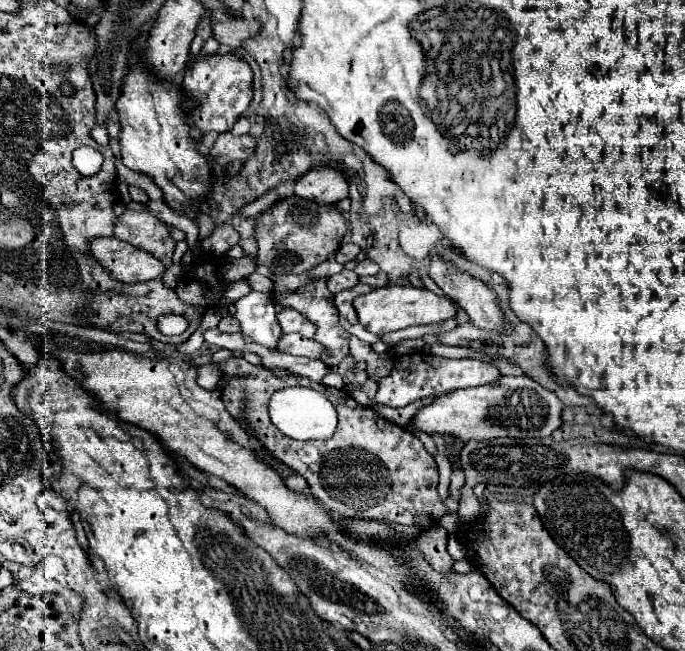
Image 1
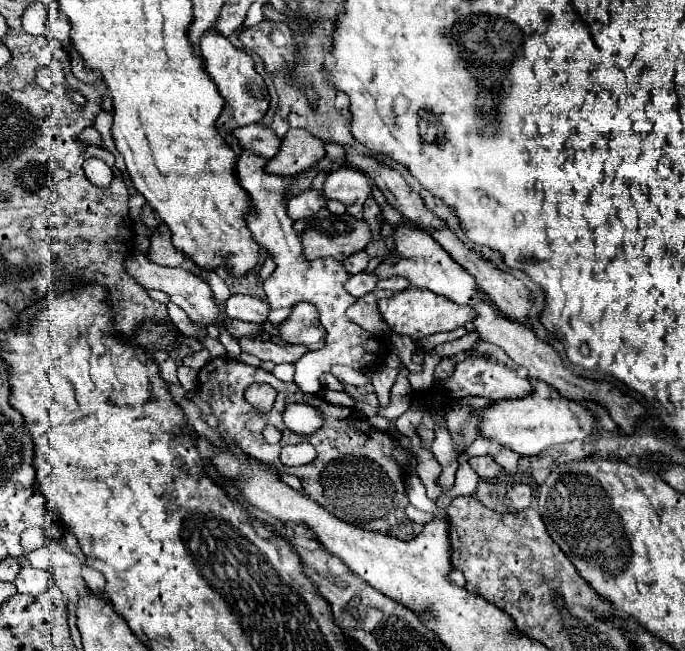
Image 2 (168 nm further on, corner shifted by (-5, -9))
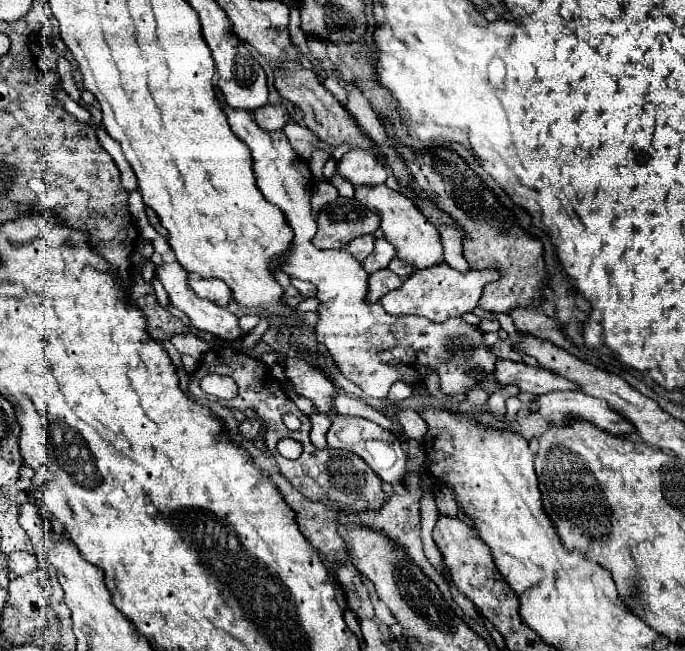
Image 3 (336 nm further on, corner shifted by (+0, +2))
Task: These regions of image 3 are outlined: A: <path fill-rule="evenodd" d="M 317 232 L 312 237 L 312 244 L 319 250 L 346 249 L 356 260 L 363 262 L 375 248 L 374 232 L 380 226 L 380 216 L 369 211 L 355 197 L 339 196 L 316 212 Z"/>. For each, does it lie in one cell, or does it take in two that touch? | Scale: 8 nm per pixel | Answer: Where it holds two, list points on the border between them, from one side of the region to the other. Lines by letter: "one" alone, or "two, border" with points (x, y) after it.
A: two, border (372, 235), (370, 233), (360, 235), (352, 239), (345, 248)

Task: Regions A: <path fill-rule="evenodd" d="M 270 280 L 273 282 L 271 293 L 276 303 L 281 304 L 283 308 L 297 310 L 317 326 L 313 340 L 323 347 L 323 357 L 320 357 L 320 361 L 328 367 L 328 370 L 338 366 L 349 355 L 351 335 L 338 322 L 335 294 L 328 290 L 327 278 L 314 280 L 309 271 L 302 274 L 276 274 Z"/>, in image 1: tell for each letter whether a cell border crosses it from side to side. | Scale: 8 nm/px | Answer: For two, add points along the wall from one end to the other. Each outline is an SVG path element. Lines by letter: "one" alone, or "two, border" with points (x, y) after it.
A: one

